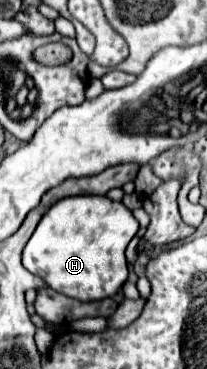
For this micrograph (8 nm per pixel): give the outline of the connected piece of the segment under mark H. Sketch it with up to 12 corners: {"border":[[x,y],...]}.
{"border":[[70,196],[22,262],[90,302],[128,278],[138,220],[108,196]]}

